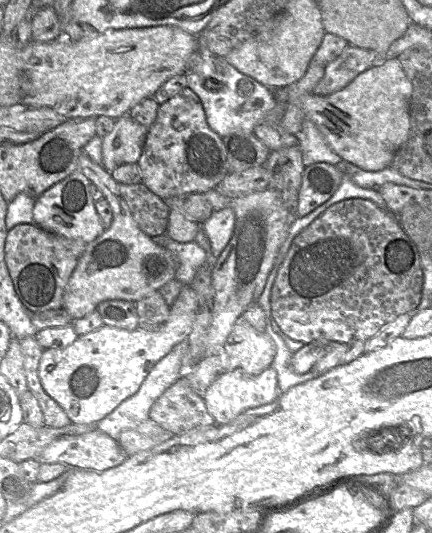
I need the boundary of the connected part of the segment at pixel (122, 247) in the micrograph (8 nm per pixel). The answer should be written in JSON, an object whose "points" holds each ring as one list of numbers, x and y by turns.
{"points":[[84,151,79,156,78,167,108,201,113,211,113,220,101,235,86,243,84,252,66,285,63,309,73,321,87,316,105,300,139,301,174,279,178,268,178,259,174,253,157,244,138,227,111,173,103,165,92,161]]}

